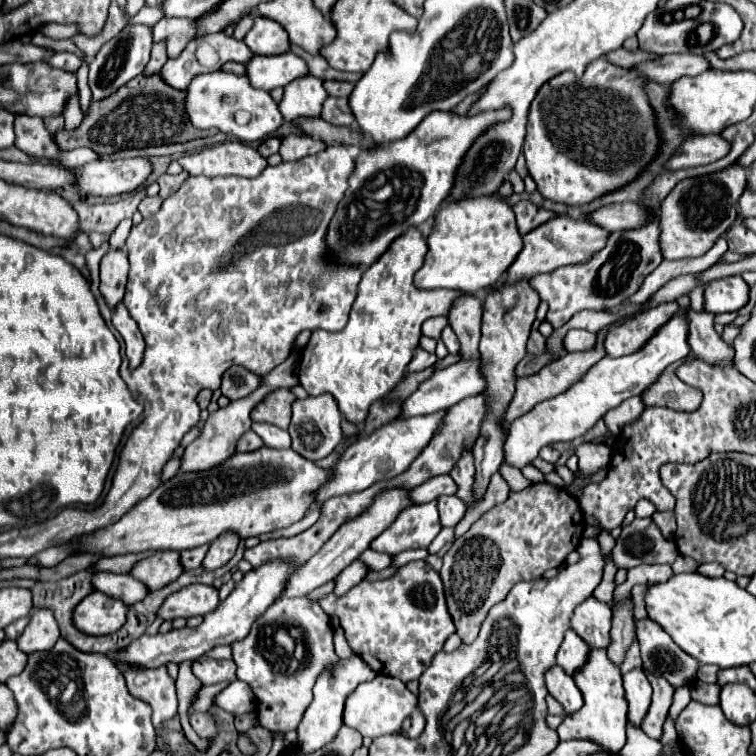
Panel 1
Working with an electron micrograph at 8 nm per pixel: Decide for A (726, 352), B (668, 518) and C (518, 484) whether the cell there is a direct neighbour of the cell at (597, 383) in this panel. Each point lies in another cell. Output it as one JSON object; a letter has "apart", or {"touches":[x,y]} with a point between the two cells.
{"A":{"touches":[687,331]},"B":"apart","C":{"touches":[511,465]}}

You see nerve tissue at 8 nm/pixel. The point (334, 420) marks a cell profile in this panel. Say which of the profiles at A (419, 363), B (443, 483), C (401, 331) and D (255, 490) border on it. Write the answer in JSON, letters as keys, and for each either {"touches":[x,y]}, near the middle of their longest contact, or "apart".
{"A":"apart","B":"apart","C":{"touches":[333,398]},"D":{"touches":[301,455]}}

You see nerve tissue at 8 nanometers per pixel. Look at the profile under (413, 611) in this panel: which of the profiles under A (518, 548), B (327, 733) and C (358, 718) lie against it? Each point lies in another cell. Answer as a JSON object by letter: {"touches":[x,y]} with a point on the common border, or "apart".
{"A":{"touches":[445,601]},"B":{"touches":[366,662]},"C":{"touches":[392,676]}}

